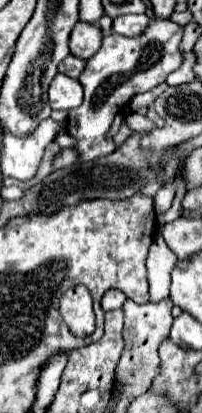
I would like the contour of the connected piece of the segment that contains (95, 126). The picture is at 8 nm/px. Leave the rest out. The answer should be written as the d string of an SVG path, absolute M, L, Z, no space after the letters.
M151 19L141 37L121 37L113 31L103 37L101 49L87 61L79 77L79 83L85 89L85 99L79 107L71 109L67 117L67 135L77 139L73 149L77 151L79 161L93 161L115 151L113 139L107 137L115 115L129 103L133 95L145 93L163 83L167 75L181 65L181 35L183 27L171 19Z

